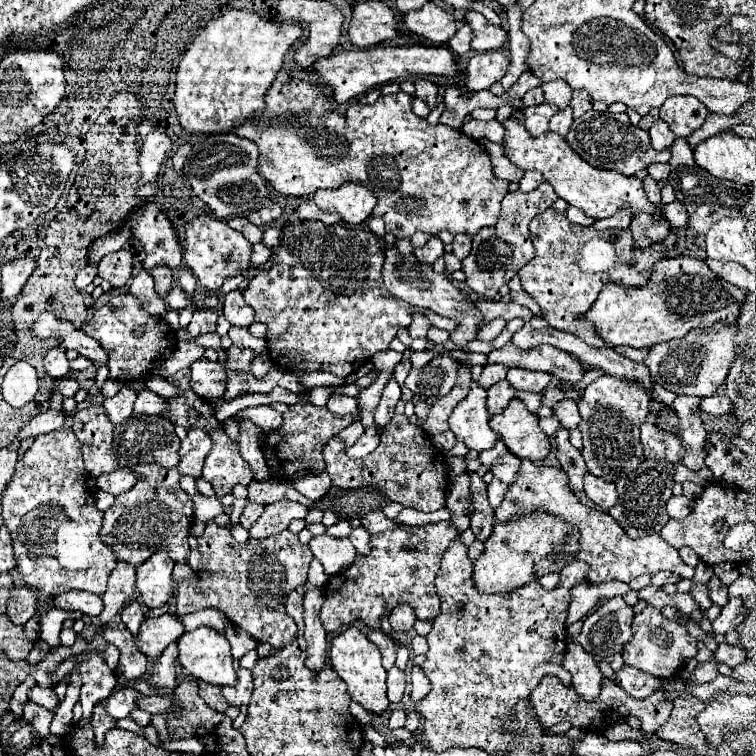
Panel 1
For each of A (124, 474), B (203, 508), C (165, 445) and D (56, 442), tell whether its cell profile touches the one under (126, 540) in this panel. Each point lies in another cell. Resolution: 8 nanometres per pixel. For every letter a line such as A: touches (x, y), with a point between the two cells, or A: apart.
A: touches (134, 484)
B: touches (193, 509)
C: touches (154, 463)
D: touches (104, 540)

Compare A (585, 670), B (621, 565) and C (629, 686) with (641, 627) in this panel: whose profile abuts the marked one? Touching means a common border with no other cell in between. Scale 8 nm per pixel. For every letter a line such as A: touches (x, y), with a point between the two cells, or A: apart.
A: apart
B: apart
C: touches (644, 670)

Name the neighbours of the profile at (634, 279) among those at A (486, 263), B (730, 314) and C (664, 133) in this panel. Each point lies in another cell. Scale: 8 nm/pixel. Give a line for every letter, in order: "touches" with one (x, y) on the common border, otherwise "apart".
A: touches (531, 240)
B: touches (620, 285)
C: apart

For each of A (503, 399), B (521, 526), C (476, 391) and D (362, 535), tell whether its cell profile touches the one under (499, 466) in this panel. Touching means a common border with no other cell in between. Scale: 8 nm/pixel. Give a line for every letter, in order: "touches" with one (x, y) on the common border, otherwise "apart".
A: apart
B: apart
C: touches (491, 447)
D: apart

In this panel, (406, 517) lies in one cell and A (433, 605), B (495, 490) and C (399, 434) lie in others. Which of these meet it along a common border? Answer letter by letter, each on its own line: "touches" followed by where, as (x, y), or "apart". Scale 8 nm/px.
A: touches (425, 523)
B: apart
C: touches (423, 511)

